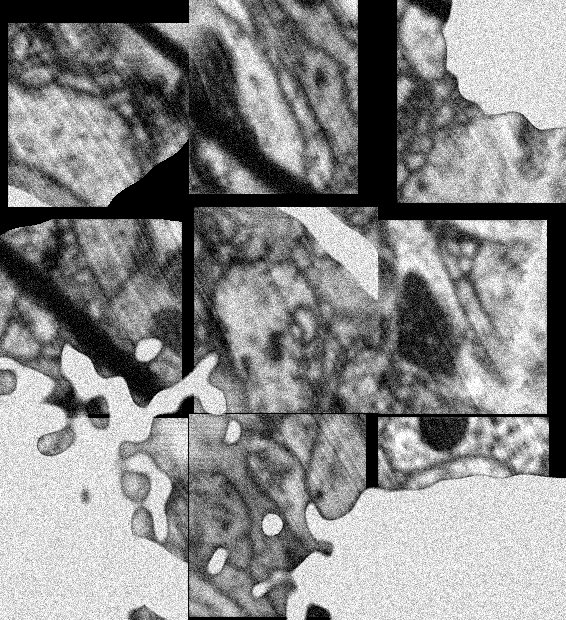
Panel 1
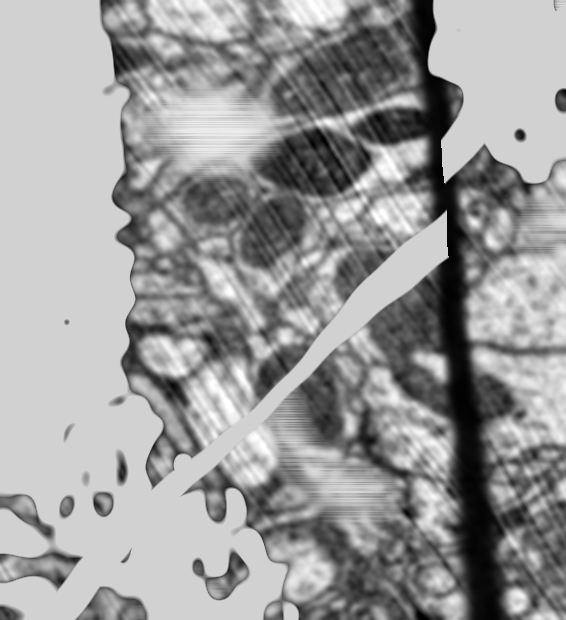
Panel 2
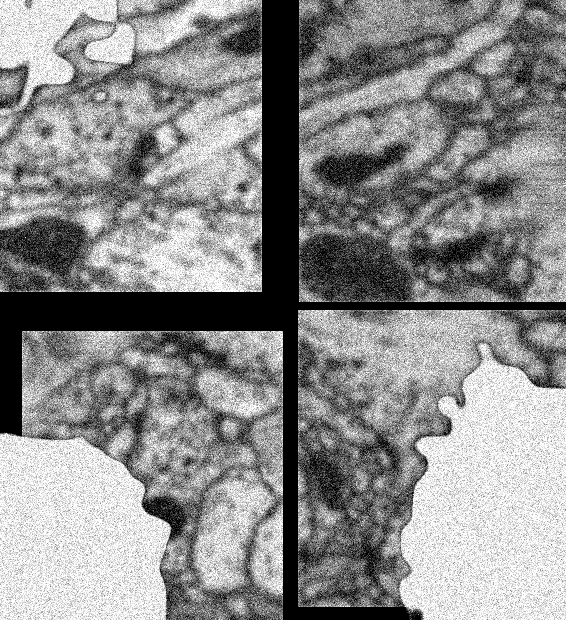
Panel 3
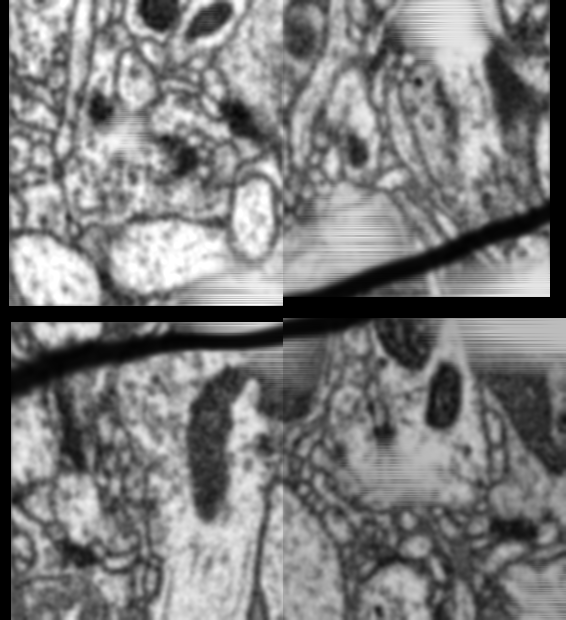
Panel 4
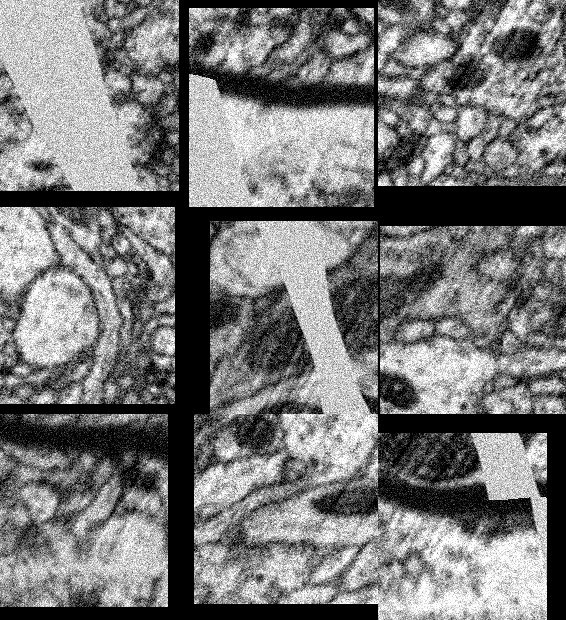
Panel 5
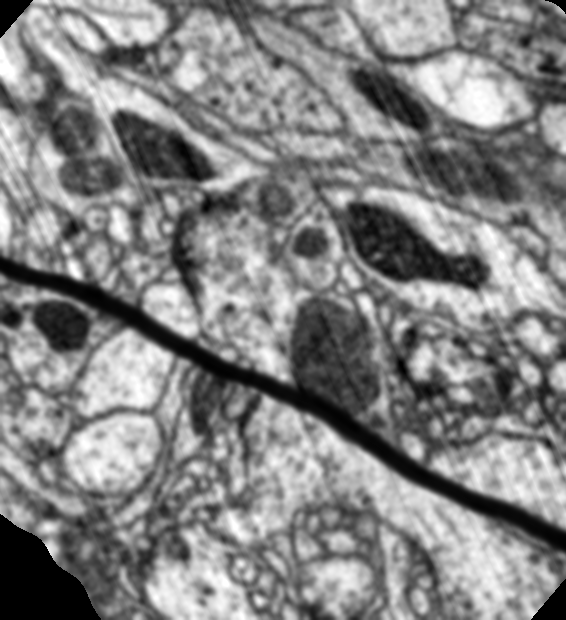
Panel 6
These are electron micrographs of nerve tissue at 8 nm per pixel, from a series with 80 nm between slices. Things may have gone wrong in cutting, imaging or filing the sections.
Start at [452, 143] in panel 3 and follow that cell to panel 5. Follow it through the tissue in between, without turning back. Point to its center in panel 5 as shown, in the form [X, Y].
[515, 407]

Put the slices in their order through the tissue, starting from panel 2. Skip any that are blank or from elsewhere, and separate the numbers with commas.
2, 4, 5, 6, 1, 3

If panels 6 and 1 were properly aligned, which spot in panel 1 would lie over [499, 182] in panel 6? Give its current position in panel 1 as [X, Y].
[328, 80]

